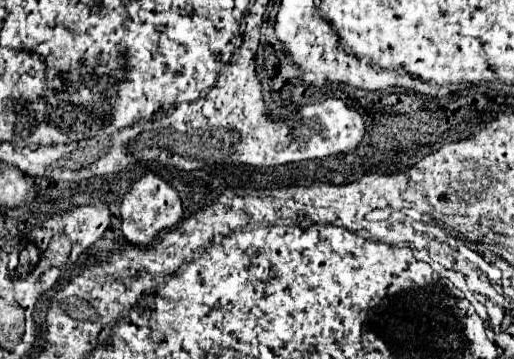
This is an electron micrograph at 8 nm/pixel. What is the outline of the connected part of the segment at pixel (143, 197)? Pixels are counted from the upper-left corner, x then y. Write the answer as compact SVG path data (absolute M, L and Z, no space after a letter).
M147 173L131 185L121 203L121 229L123 235L135 245L151 245L163 231L173 229L183 217L183 207L177 191L167 185L159 175Z

